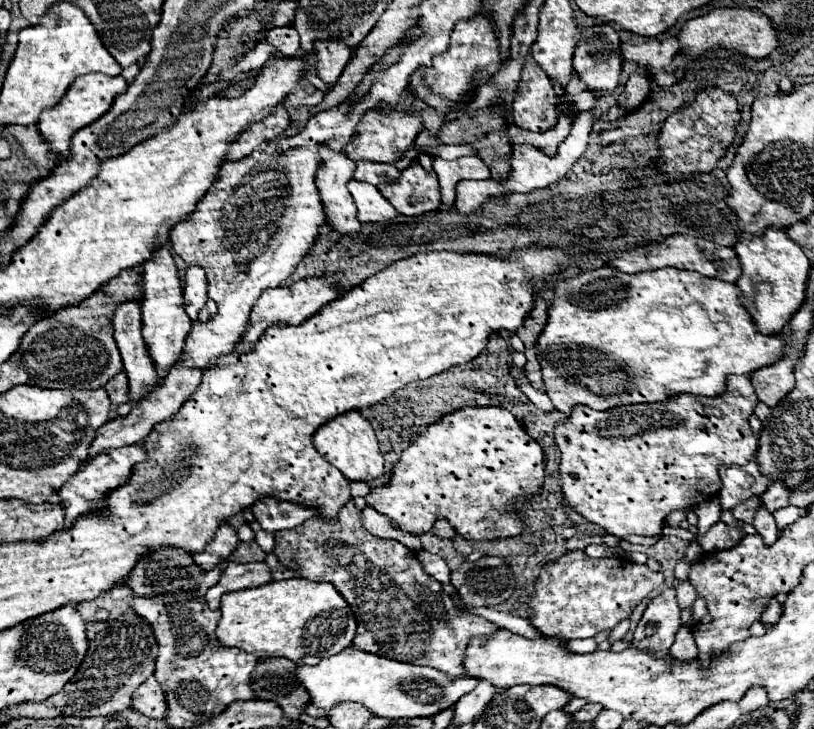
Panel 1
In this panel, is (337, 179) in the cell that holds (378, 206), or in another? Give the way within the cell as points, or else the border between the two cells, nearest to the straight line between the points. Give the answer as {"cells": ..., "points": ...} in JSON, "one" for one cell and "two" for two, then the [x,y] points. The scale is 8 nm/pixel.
{"cells":"two","points":[[354,179],[347,184],[347,188],[351,192],[351,196],[353,196],[356,204],[357,220],[362,225]]}

